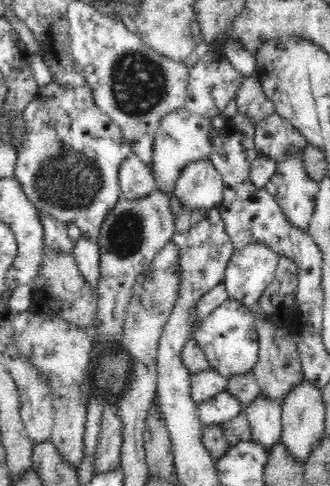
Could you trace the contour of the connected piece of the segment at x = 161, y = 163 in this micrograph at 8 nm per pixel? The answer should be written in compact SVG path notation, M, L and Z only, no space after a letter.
M185 108L169 112L163 120L159 121L158 131L155 135L153 148L153 174L156 186L161 192L167 194L174 192L175 184L187 163L199 159L209 159L212 151L210 134L213 126L209 119L189 113Z

